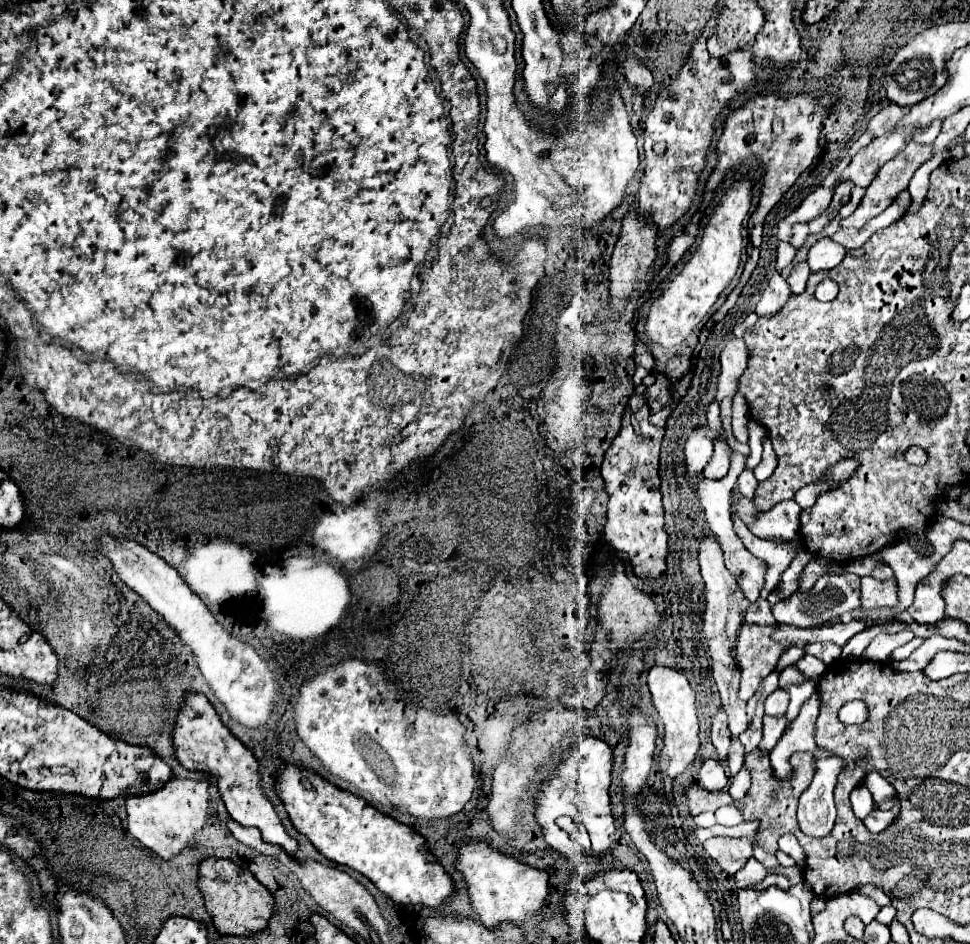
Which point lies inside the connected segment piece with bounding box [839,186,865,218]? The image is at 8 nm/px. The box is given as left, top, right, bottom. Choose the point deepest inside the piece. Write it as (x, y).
(857, 193)

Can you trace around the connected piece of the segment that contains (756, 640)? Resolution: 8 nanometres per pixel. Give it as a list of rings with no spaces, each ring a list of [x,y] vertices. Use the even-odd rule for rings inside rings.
[[[743,624],[737,644],[737,664],[741,668],[739,698],[749,700],[759,682],[777,666],[777,660],[785,652],[785,644],[773,640],[773,628]]]

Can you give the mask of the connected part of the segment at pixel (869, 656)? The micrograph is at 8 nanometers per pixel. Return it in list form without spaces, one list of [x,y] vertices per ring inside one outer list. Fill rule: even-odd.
[[[901,630],[897,634],[879,634],[875,640],[871,640],[871,644],[865,648],[865,652],[861,654],[863,660],[873,660],[873,662],[887,662],[889,654],[897,648],[907,644],[909,640],[913,640],[913,632],[911,630]]]

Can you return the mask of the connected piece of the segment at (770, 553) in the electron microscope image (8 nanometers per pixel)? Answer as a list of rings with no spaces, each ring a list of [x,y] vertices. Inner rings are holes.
[[[733,490],[731,499],[731,519],[733,522],[733,530],[737,532],[737,536],[741,538],[741,542],[745,544],[745,548],[767,562],[769,570],[767,570],[767,576],[765,576],[764,587],[760,592],[760,597],[767,599],[769,593],[775,586],[777,586],[777,580],[781,576],[781,572],[791,564],[791,560],[803,550],[801,548],[801,542],[799,540],[789,540],[789,542],[777,542],[777,540],[763,540],[763,538],[757,538],[755,534],[749,532],[749,528],[745,526],[745,522],[741,518],[737,518],[737,514],[734,508],[737,504],[737,490]]]

